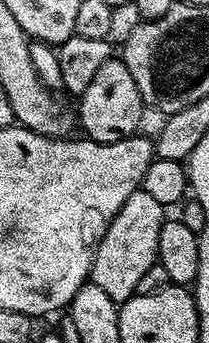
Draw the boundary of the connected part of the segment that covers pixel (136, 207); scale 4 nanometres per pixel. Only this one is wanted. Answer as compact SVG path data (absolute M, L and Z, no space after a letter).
M136 190L127 196L123 208L111 220L107 232L101 237L93 252L93 267L89 269L89 278L111 300L118 304L124 304L137 293L139 280L143 280L143 272L147 268L158 265L157 249L159 248L159 228L167 220L166 207L159 204L159 200L153 199L145 190Z

